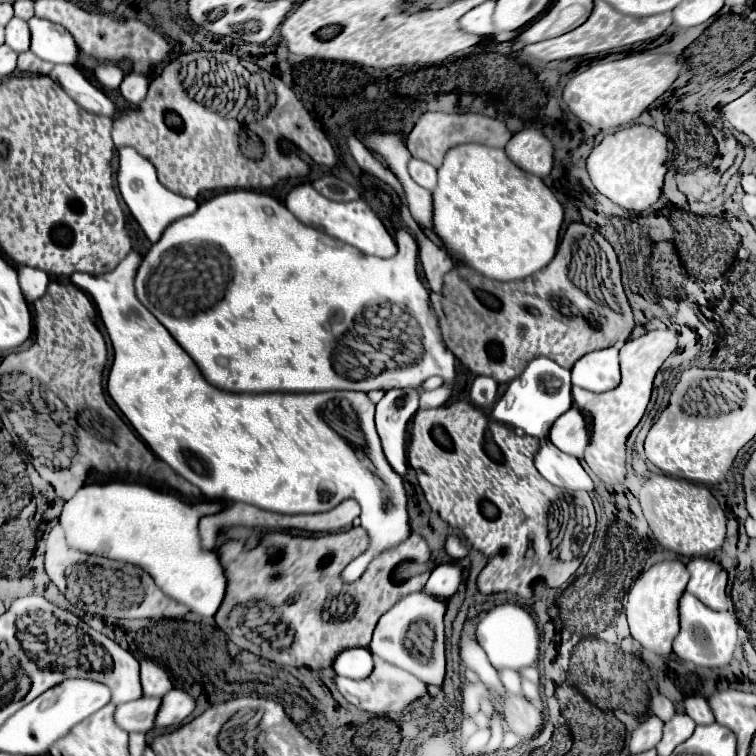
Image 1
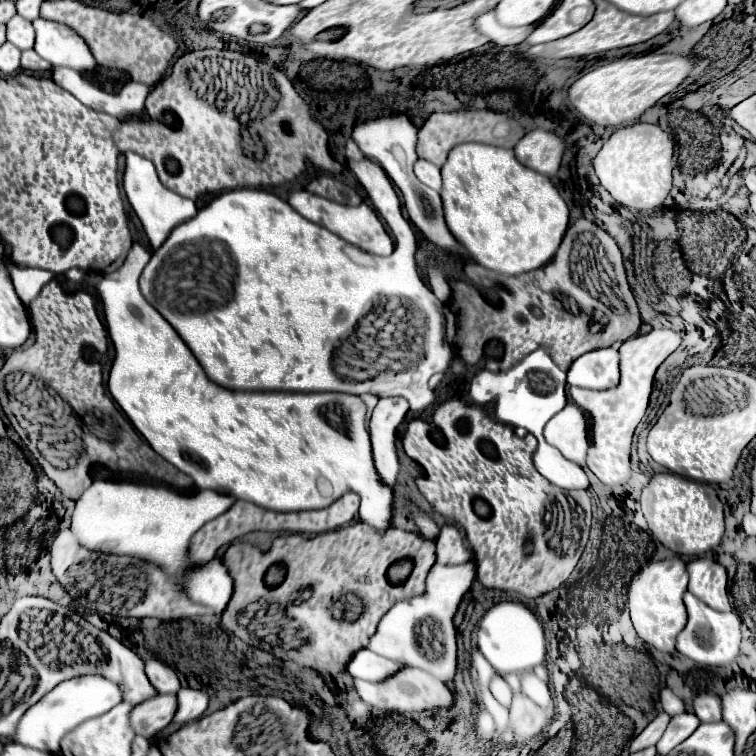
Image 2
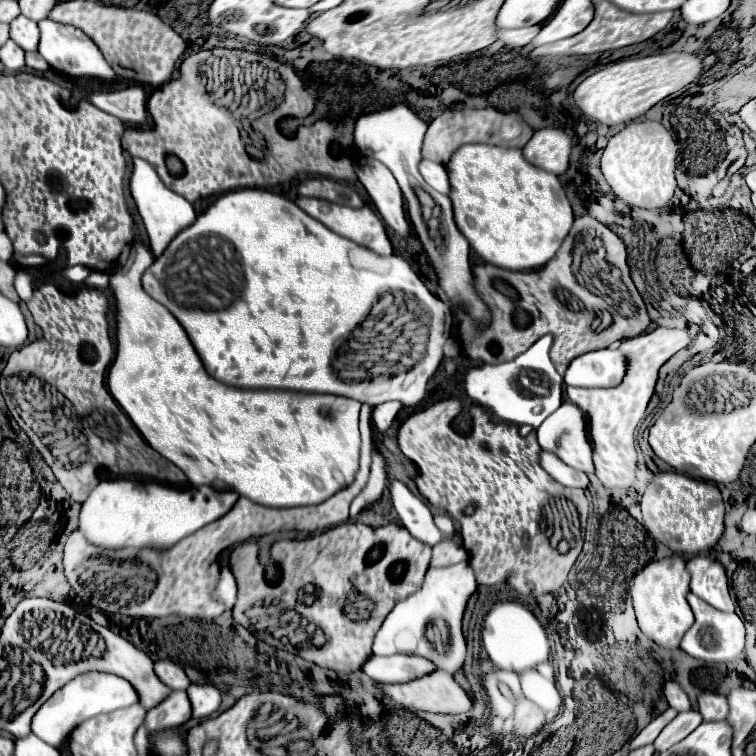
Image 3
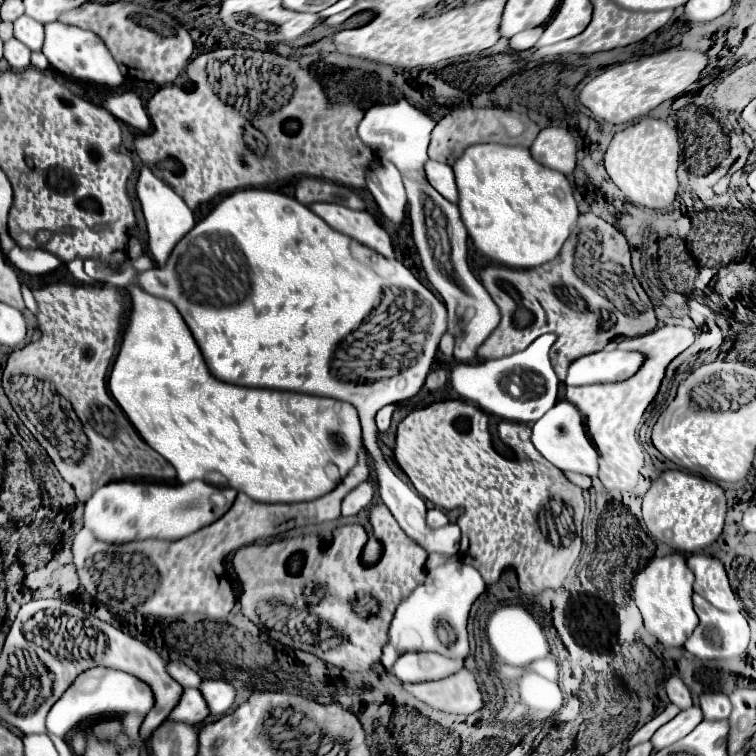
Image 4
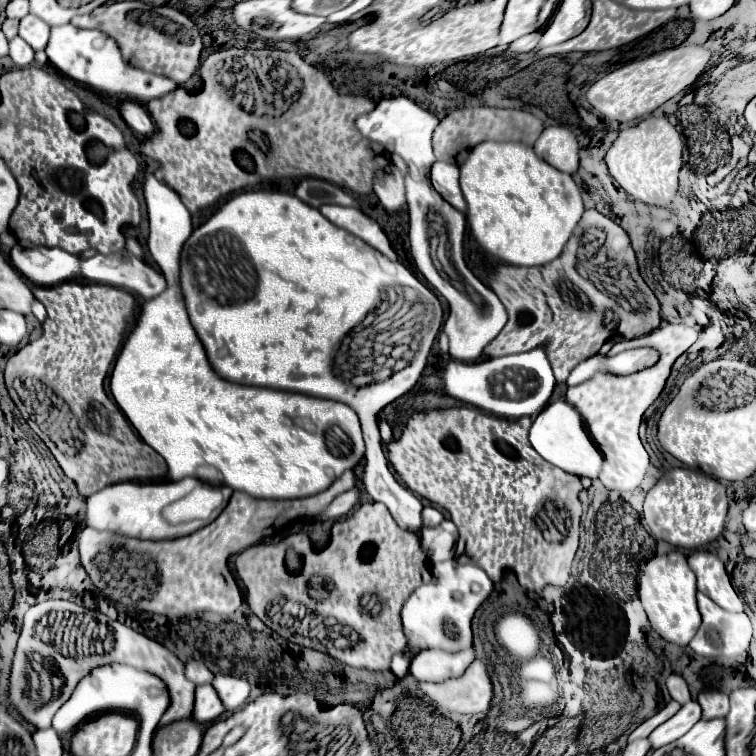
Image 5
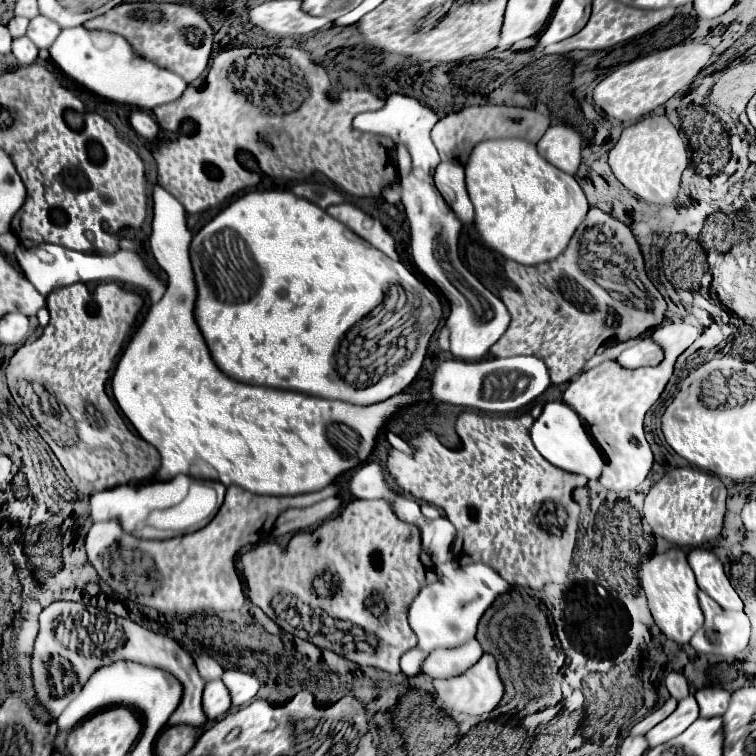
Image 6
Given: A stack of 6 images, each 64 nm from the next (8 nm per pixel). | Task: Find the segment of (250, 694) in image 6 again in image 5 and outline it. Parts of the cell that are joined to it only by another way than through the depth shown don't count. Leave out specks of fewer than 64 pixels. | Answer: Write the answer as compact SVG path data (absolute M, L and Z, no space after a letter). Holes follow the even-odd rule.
M220 674L220 676L216 676L212 686L220 694L222 704L226 706L228 712L238 710L248 700L248 696L252 692L252 684L248 680L244 680L244 678L238 678L238 676Z

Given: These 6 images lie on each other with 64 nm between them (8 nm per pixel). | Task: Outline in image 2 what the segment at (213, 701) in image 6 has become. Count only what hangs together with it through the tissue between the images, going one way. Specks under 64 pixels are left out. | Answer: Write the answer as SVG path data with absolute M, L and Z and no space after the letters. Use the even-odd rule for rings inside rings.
M160 694L138 704L130 722L136 734L152 738L172 722L172 716L176 716L176 694Z

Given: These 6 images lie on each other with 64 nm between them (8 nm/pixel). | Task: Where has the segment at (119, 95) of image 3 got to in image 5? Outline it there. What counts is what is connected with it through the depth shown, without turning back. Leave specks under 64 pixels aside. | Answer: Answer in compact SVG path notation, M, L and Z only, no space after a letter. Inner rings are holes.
M126 100L126 102L120 104L120 112L122 112L122 118L126 120L126 124L132 130L136 130L138 134L142 134L142 136L154 134L154 122L152 122L150 114L146 112L146 108L142 108L140 104Z

